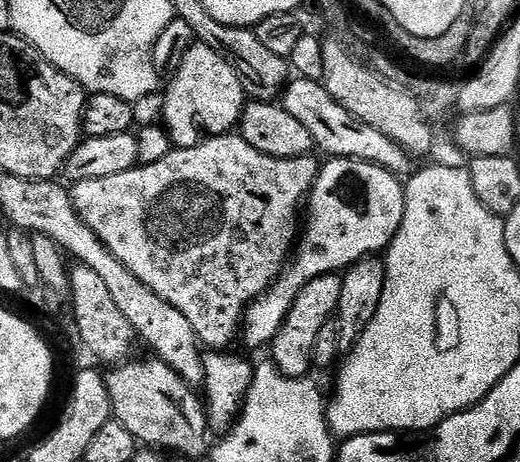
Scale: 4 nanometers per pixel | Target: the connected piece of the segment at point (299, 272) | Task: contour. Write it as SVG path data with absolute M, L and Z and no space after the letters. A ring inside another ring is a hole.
M333 157L325 162L319 166L312 191L306 198L308 226L305 229L303 226L294 256L275 283L244 311L242 341L244 337L252 349L271 346L298 291L302 291L310 279L340 273L364 257L383 254L404 218L404 185L389 169L349 157Z

